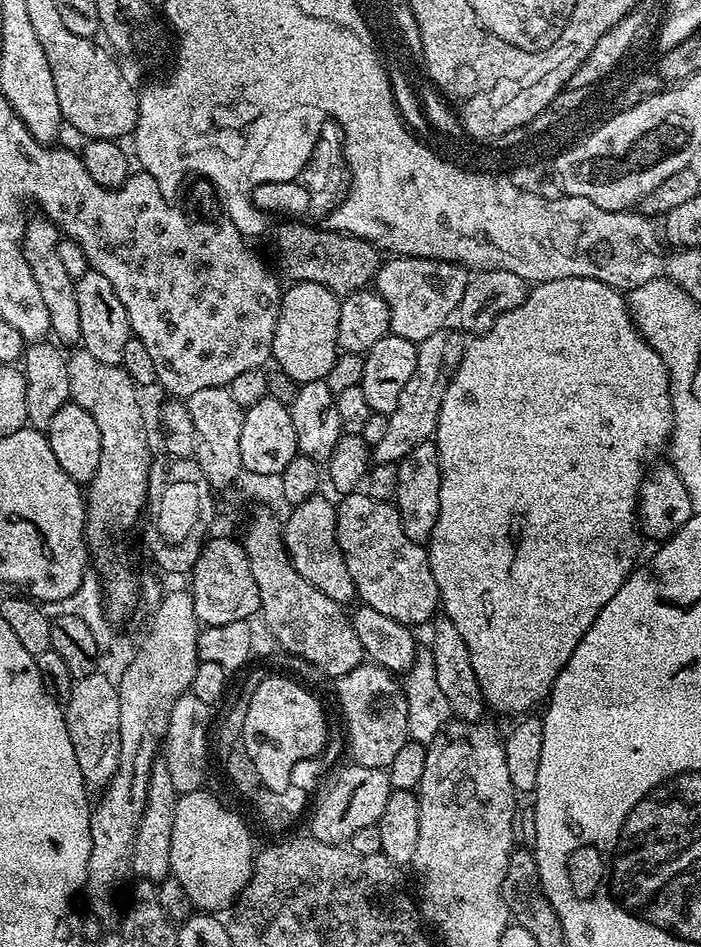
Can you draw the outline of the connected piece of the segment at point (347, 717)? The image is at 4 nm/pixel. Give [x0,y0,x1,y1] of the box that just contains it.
[335,662,410,770]

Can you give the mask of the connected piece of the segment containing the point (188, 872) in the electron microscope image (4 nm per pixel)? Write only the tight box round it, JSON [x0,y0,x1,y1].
[170,790,253,914]

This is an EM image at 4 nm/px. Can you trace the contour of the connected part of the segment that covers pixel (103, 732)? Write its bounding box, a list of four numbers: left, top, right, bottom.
[63,670,120,790]

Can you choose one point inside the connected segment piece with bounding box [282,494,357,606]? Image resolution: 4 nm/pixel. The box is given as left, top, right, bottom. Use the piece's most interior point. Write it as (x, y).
(310, 533)

